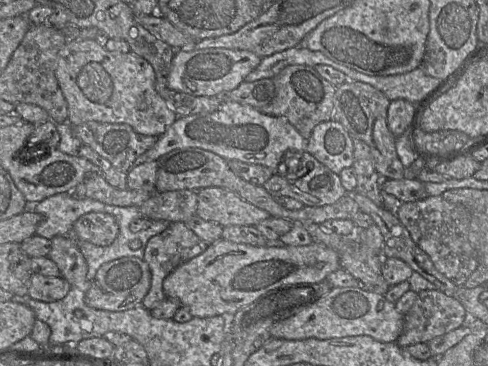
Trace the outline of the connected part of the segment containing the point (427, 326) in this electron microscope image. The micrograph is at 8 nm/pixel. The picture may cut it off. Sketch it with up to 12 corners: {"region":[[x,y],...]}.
{"region":[[422,290],[404,315],[400,347],[468,321],[462,304]]}

